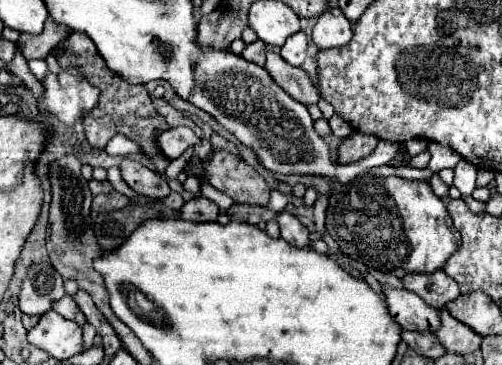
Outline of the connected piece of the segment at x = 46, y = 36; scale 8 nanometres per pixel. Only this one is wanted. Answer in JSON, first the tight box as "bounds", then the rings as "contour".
{"bounds":[18,19,70,61],"contour":[[[48,19],[48,25],[44,27],[44,31],[42,31],[38,37],[22,33],[22,35],[20,35],[22,41],[18,41],[18,49],[20,49],[20,53],[24,55],[26,61],[30,61],[30,59],[42,59],[42,57],[48,57],[48,55],[52,53],[52,49],[54,49],[68,33],[70,33],[68,27],[56,25],[56,23],[52,23],[52,21]]]}

